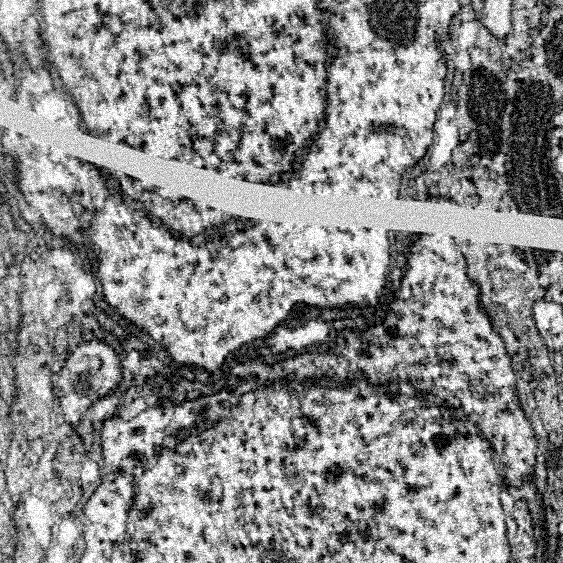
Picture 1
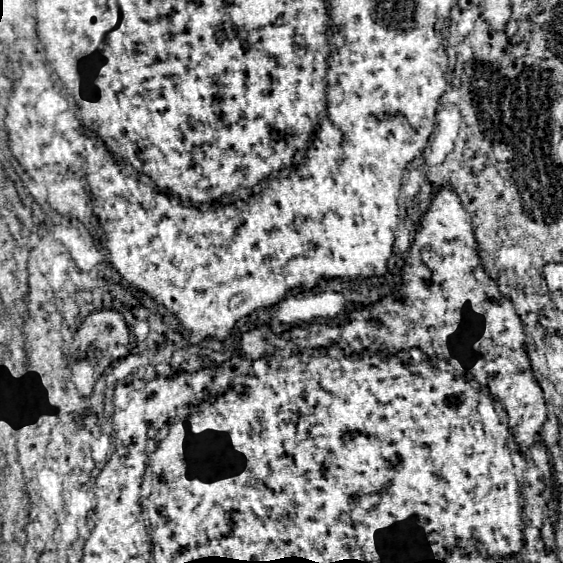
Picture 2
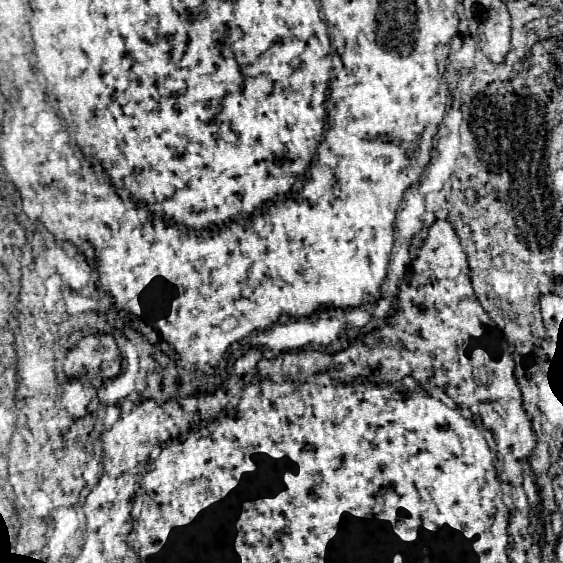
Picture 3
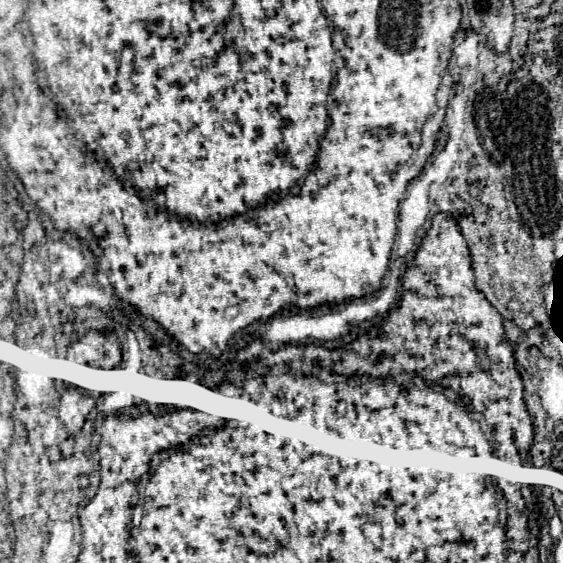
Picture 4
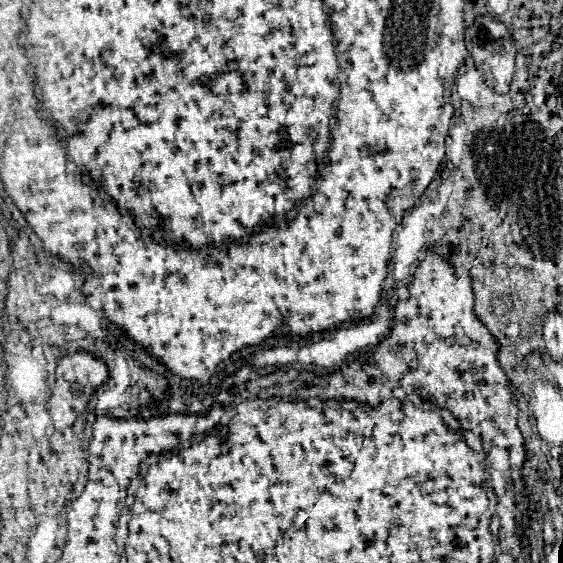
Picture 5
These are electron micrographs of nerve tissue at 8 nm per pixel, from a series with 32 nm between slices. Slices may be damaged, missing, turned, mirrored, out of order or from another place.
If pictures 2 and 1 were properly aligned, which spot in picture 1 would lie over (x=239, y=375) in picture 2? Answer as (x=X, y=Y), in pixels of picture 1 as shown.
(x=228, y=410)

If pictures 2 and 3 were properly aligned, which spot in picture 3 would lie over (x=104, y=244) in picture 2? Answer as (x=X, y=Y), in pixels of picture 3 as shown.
(x=98, y=264)

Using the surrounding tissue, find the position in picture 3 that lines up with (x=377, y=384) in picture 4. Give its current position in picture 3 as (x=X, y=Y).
(x=375, y=392)

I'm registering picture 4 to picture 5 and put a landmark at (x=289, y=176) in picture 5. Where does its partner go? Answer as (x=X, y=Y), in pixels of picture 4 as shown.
(x=291, y=155)

